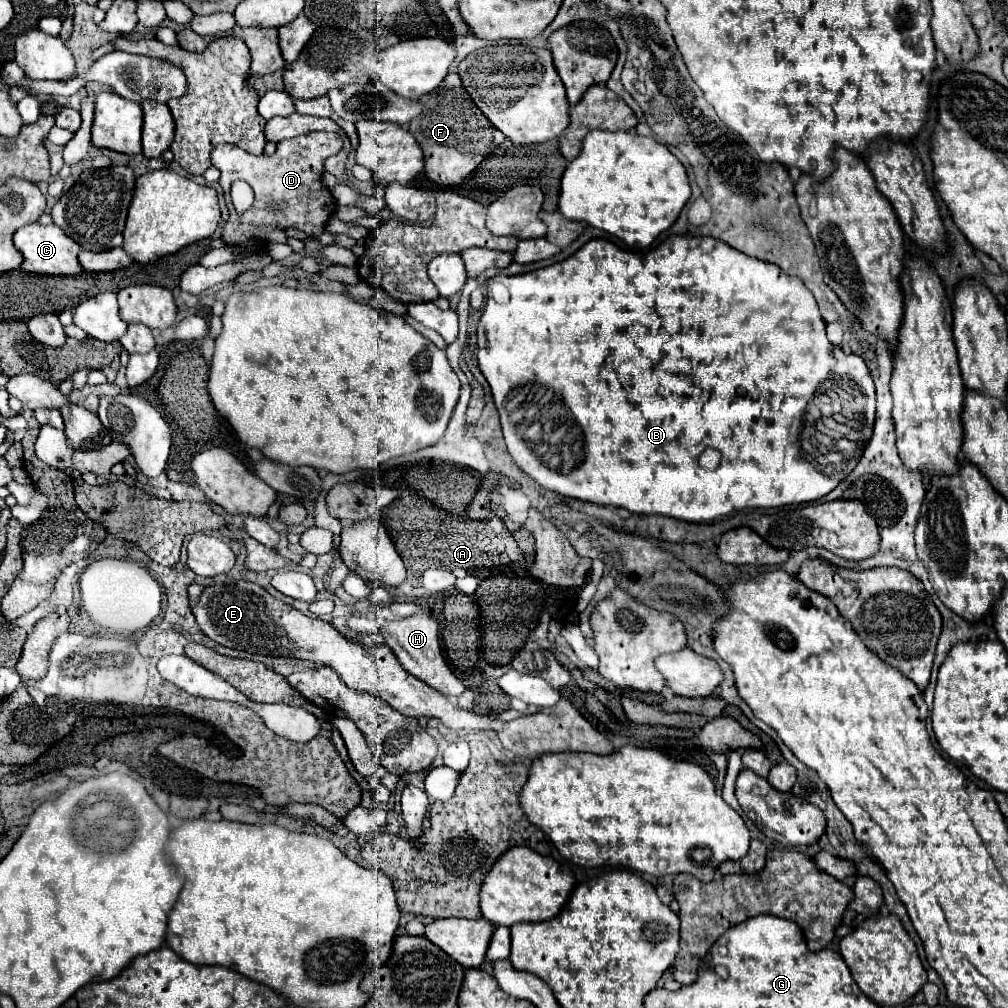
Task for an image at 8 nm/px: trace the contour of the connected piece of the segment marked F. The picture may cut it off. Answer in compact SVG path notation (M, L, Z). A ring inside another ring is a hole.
M450 72L436 90L428 92L418 102L422 104L422 114L408 124L408 130L424 152L426 176L440 186L458 184L504 142L502 132L498 132L470 100L456 72Z

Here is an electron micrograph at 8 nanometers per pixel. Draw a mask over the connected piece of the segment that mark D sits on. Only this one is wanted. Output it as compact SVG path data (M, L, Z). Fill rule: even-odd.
M312 132L298 138L290 138L280 142L272 156L254 156L234 144L220 144L212 150L212 164L222 172L220 186L224 188L226 204L230 210L230 218L222 230L222 238L230 246L252 246L260 244L256 226L266 224L274 228L298 228L306 234L320 234L324 224L334 214L336 202L330 196L328 188L322 184L324 160L342 150L342 138L334 132ZM236 180L244 180L254 190L254 206L244 214L238 214L230 200L230 186Z

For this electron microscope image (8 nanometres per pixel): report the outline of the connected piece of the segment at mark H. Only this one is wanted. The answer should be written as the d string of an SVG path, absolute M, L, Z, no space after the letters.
M416 614L416 616L408 616L402 620L386 620L382 624L382 636L386 646L396 654L396 658L400 660L400 664L414 674L416 678L420 678L422 682L426 682L428 686L436 688L438 692L446 694L446 696L458 696L462 690L460 680L454 676L454 672L448 668L448 662L442 654L442 646L440 646L440 636L438 636L438 622L426 614Z

